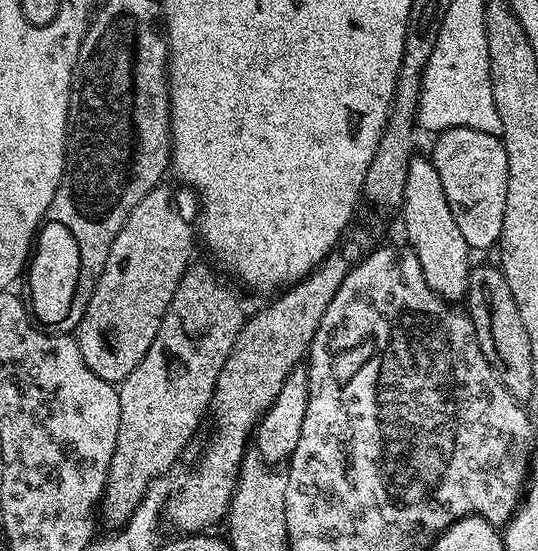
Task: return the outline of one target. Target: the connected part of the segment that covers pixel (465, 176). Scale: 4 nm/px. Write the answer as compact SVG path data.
M471 123L452 124L434 138L435 146L429 150L433 167L437 167L437 175L441 175L441 187L445 187L445 199L449 199L449 211L453 211L457 228L461 235L465 235L465 243L473 251L487 249L490 245L491 248L498 246L501 223L505 219L505 195L509 183L509 159L503 142L494 132L486 133L483 129L486 128Z

